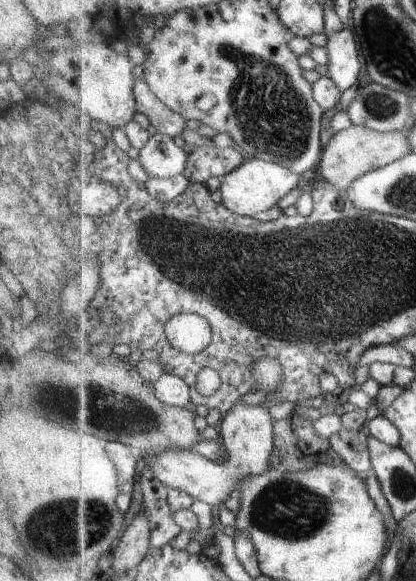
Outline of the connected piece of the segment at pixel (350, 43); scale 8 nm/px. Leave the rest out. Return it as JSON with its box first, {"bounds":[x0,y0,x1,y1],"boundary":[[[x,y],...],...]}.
{"bounds":[326,23,362,91],"boundary":[[[345,23],[345,26],[342,30],[331,34],[326,44],[330,55],[329,77],[341,91],[352,88],[352,84],[358,82],[362,72],[356,44],[358,38],[350,23]]]}

